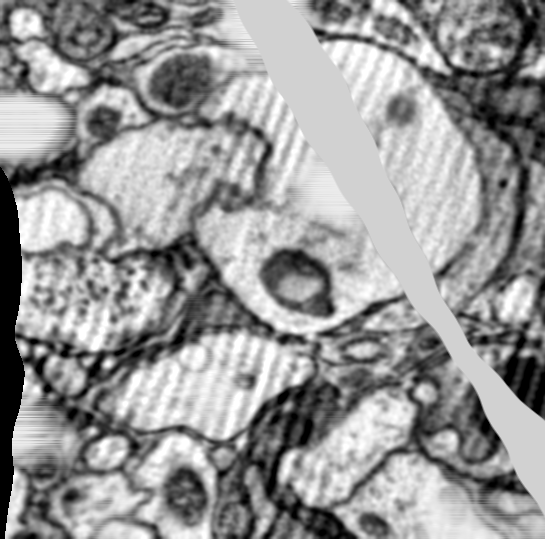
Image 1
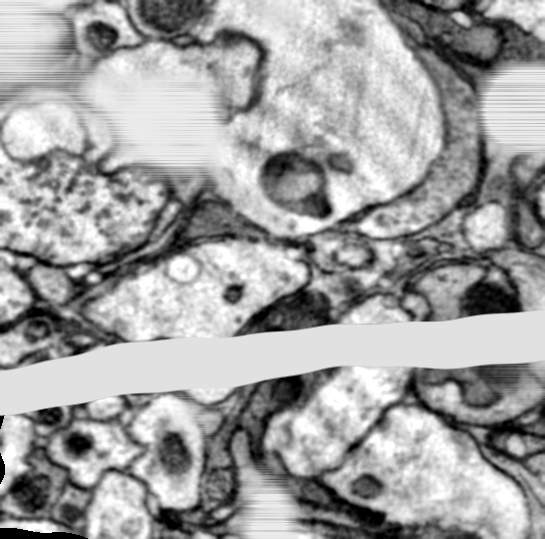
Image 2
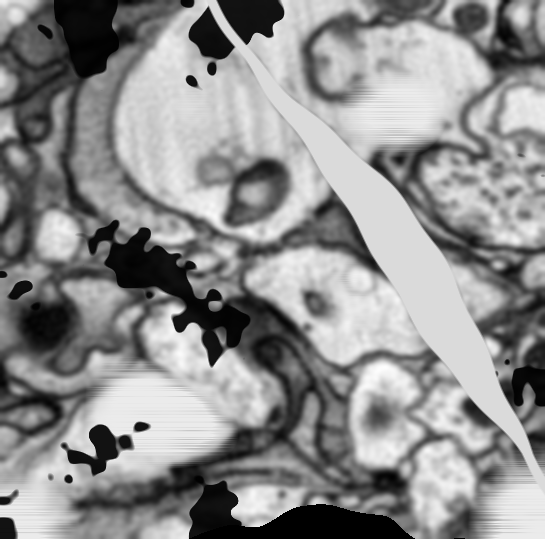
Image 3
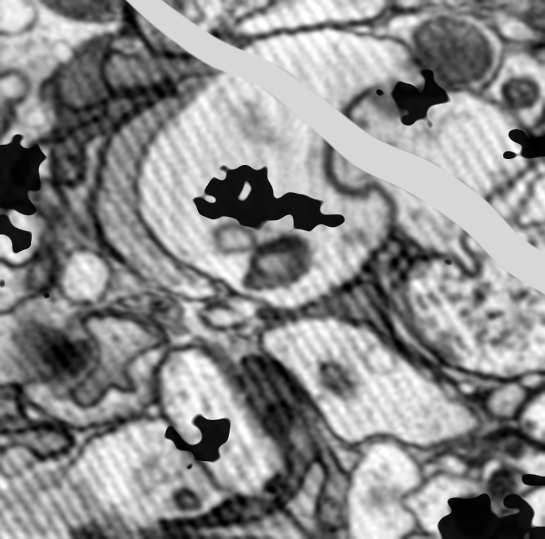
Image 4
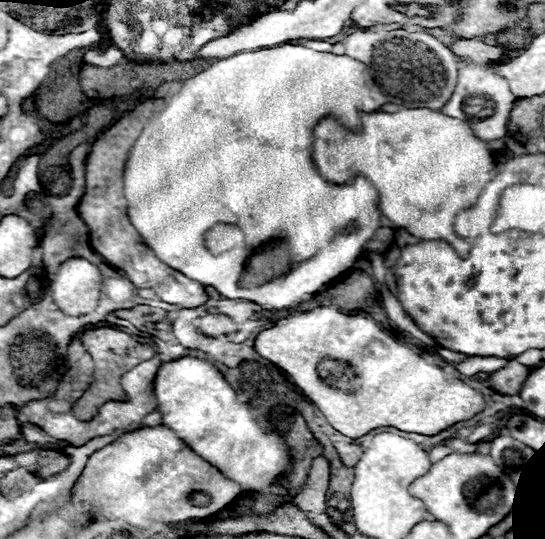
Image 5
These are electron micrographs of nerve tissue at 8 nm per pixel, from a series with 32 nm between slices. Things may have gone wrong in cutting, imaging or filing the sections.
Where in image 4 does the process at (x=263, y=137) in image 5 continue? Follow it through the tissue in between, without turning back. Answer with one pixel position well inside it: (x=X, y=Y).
(x=251, y=151)

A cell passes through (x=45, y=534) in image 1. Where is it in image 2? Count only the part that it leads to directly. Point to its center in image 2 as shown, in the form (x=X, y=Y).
(x=34, y=494)

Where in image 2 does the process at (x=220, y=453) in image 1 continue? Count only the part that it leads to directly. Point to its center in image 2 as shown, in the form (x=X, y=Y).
(x=210, y=422)

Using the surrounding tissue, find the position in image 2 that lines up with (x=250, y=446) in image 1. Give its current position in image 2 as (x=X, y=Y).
(x=237, y=410)

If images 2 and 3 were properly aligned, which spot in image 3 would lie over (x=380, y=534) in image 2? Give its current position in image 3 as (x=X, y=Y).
(x=176, y=489)

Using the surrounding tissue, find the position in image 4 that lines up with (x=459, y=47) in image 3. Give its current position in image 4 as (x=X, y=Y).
(x=502, y=124)

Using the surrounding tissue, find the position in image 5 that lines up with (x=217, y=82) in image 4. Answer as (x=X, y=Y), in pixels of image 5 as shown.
(x=195, y=86)

